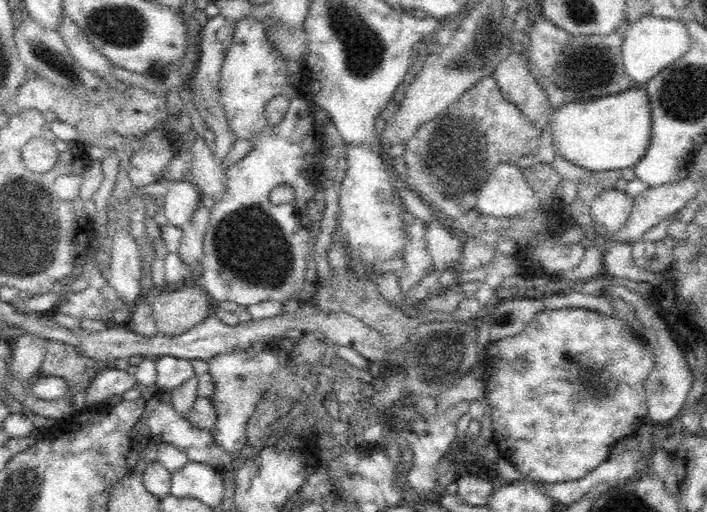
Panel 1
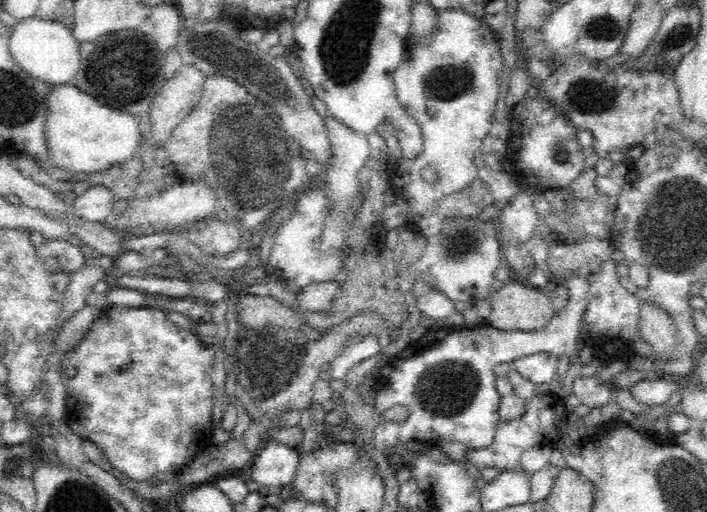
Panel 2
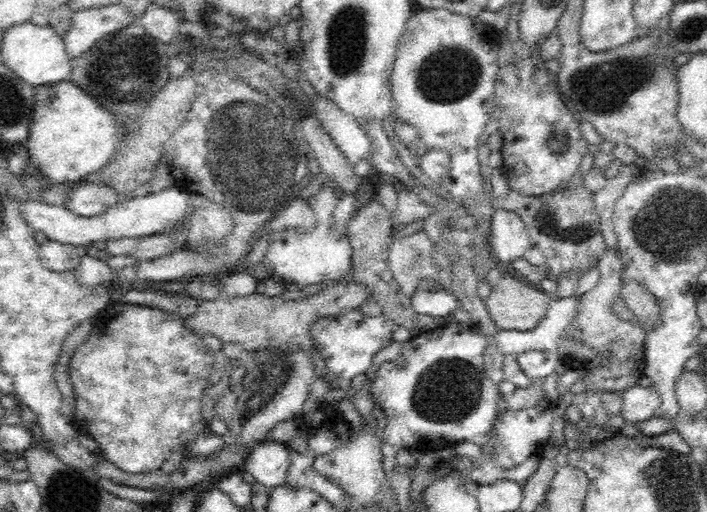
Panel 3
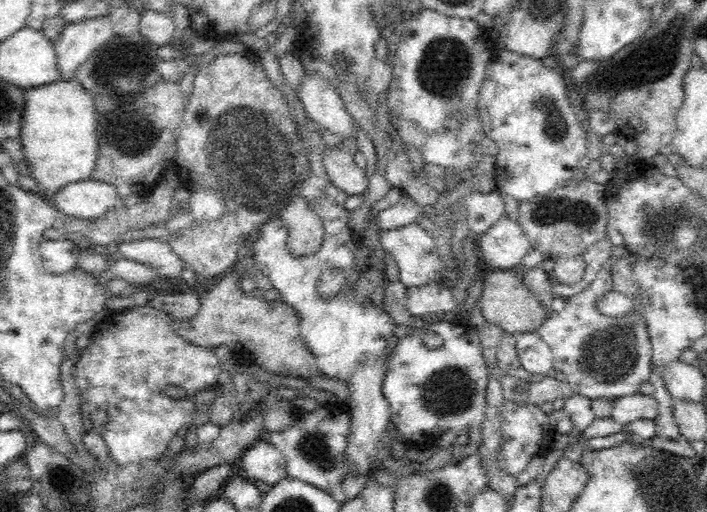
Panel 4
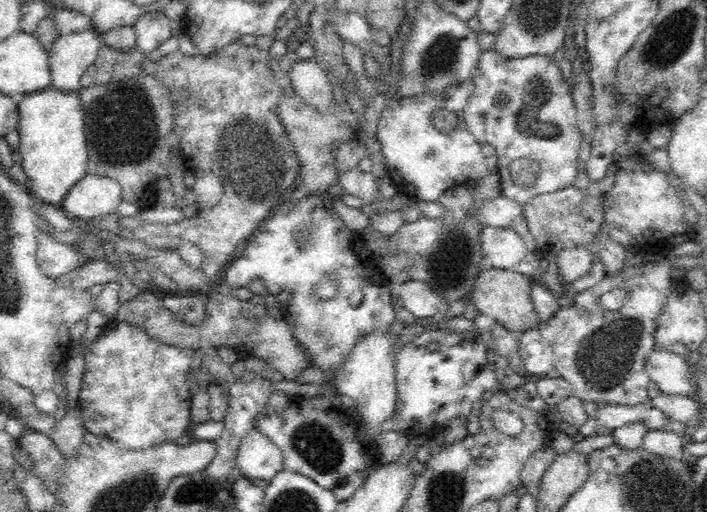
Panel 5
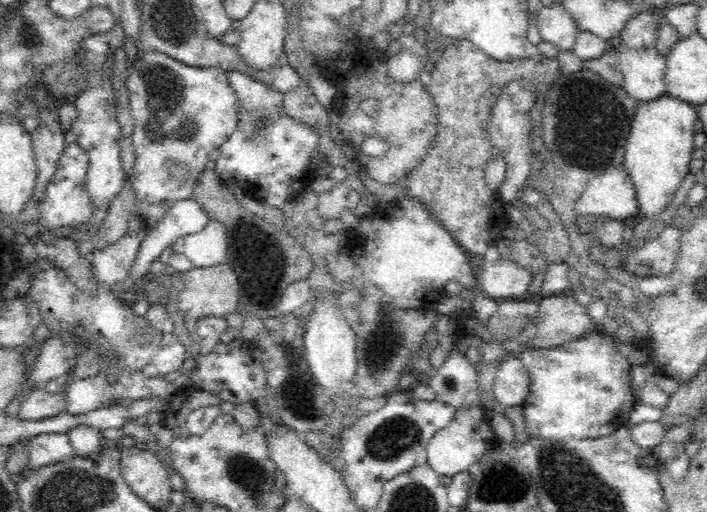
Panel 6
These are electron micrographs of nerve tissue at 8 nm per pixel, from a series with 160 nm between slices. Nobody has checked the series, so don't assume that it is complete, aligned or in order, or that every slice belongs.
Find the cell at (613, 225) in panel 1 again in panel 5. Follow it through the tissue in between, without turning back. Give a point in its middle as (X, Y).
(95, 197)

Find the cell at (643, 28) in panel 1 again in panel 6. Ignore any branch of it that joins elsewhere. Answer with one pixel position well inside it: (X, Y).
(695, 72)

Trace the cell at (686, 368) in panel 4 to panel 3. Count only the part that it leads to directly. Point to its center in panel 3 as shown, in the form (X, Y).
(694, 395)

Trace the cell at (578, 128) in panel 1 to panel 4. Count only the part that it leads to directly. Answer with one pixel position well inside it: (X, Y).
(59, 135)

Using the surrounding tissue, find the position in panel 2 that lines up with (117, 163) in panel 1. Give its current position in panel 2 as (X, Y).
(589, 163)

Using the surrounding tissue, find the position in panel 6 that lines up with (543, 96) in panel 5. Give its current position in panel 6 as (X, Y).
(163, 96)

